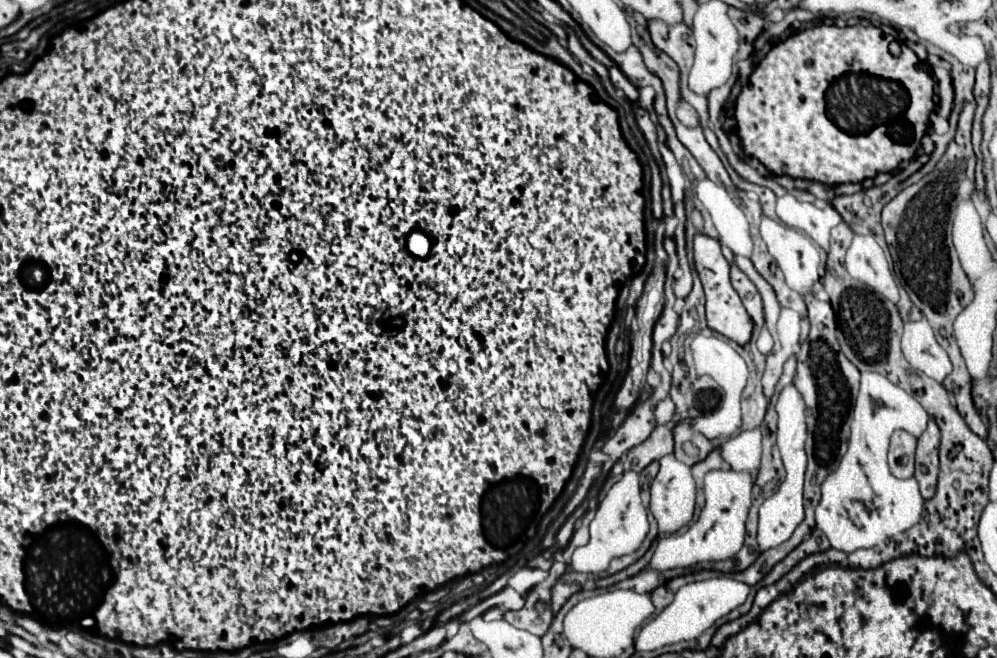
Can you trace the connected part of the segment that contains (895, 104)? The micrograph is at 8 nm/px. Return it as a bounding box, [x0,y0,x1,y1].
[734,24,934,186]

